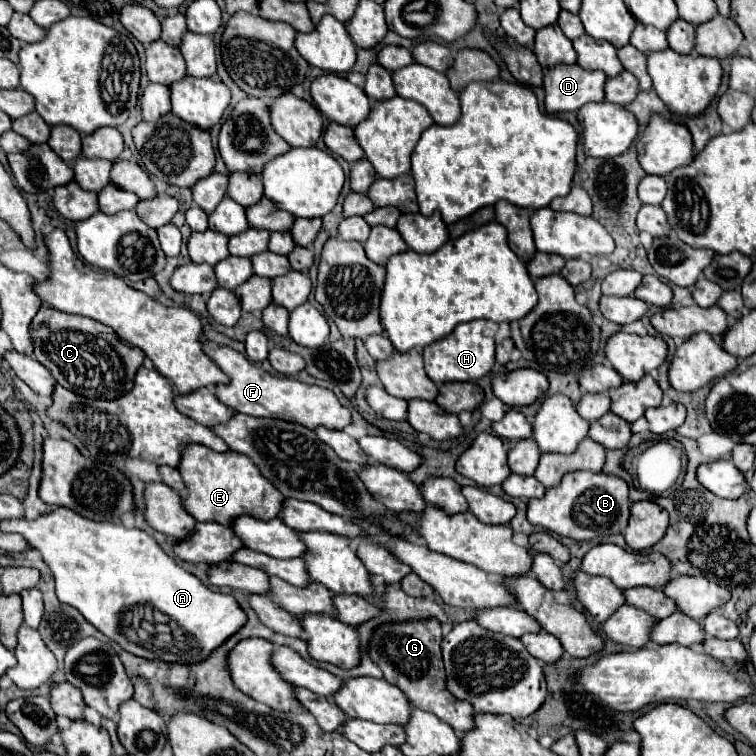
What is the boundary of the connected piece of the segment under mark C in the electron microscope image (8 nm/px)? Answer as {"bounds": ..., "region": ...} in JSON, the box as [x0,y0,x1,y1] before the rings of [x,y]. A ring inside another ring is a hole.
{"bounds":[32,307,144,399],"region":[[[42,307],[32,321],[34,357],[68,391],[88,399],[120,399],[134,387],[134,375],[144,361],[144,351],[126,345],[110,327]]]}

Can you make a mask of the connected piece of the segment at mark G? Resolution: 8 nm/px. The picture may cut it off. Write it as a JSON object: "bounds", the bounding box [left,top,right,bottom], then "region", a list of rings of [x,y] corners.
{"bounds":[370,619,474,733],"region":[[[436,619],[426,621],[410,621],[410,623],[390,623],[378,627],[372,637],[370,657],[382,669],[384,679],[394,683],[410,697],[410,703],[422,711],[434,713],[438,719],[454,727],[458,733],[466,733],[472,729],[474,723],[474,707],[456,699],[446,689],[446,673],[440,653],[442,643],[442,629]]]}

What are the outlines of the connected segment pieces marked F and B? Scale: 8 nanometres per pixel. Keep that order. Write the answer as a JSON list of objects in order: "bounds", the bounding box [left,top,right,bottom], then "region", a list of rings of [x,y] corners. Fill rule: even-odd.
[{"bounds":[204,345,352,429],"region":[[[204,345],[204,351],[216,361],[216,365],[230,377],[228,385],[218,385],[214,391],[218,399],[228,405],[230,409],[250,415],[250,417],[272,417],[272,419],[284,419],[290,423],[304,425],[308,429],[326,427],[326,429],[344,429],[352,423],[352,415],[346,407],[340,405],[336,395],[330,389],[318,387],[318,385],[306,385],[296,379],[278,377],[266,373],[262,367],[250,363],[242,353],[230,349],[230,347],[218,347],[218,345]]]},{"bounds":[528,471,630,539],"region":[[[570,471],[560,485],[546,489],[542,499],[528,501],[528,521],[570,539],[596,539],[622,533],[630,515],[628,485],[624,479],[606,473]]]}]

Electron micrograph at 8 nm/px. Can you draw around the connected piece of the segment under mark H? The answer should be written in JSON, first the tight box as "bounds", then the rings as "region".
{"bounds":[424,321,498,383],"region":[[[472,321],[472,323],[460,323],[448,339],[438,339],[430,347],[424,347],[424,369],[428,377],[436,383],[448,383],[448,381],[478,381],[486,373],[490,373],[494,361],[494,345],[498,325],[488,321]]]}

